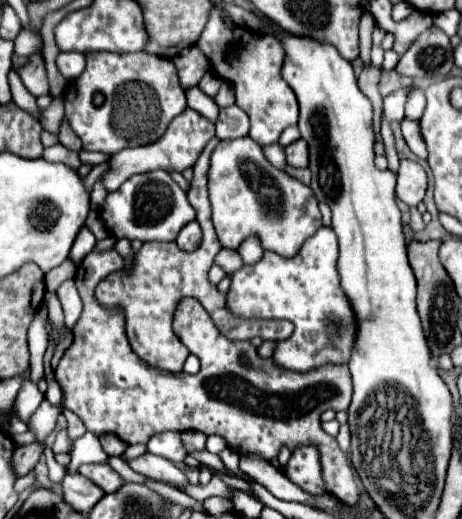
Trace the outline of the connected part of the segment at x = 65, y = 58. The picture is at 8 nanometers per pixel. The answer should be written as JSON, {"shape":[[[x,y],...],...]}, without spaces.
{"shape":[[[58,53],[58,57],[56,57],[56,67],[68,81],[78,77],[82,73],[84,65],[86,65],[86,61],[84,61],[82,53]]]}

